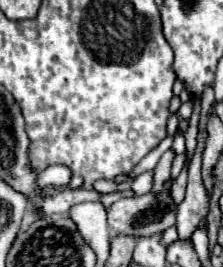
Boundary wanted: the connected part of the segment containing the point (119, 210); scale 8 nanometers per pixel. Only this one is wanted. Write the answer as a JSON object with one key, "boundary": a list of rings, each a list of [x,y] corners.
{"boundary":[[[172,193],[156,195],[132,195],[122,197],[108,209],[108,227],[112,235],[132,235],[142,239],[144,235],[156,235],[166,231],[176,223],[178,205],[172,199]]]}

